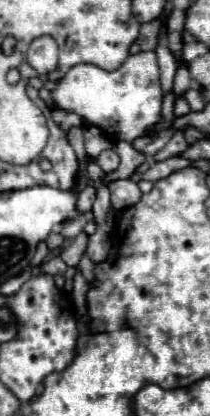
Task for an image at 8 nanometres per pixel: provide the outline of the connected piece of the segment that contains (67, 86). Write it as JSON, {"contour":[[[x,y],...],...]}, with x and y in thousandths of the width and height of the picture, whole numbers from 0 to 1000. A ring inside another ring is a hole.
{"contour":[[[676,123],[619,132],[543,171],[495,171],[457,156],[352,156],[248,219],[248,248],[276,262],[371,272],[419,296],[486,305],[543,339],[600,334],[619,344],[648,329],[695,325],[705,305],[762,291],[771,214],[743,127]]]}

